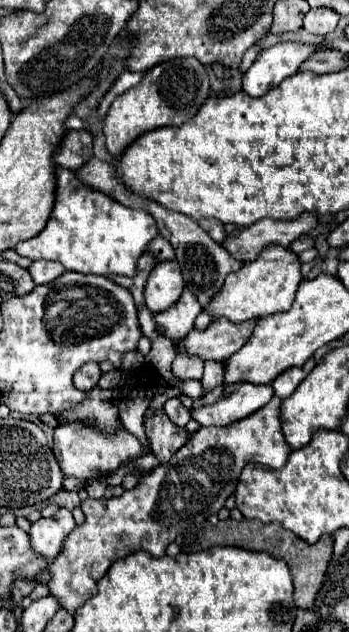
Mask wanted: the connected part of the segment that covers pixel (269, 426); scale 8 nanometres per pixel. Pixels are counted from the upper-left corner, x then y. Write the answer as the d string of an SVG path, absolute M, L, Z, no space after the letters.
M274 396L248 418L230 422L228 426L200 426L168 464L160 464L156 470L142 474L138 486L132 490L124 490L118 498L84 500L80 508L86 514L86 522L70 532L62 554L48 566L52 574L48 582L50 594L60 600L62 608L74 614L74 610L92 598L98 580L118 558L136 550L164 556L168 544L174 542L180 532L192 524L204 522L224 506L226 498L234 494L246 462L258 462L268 468L284 466L292 448L282 434L280 406L282 398Z

